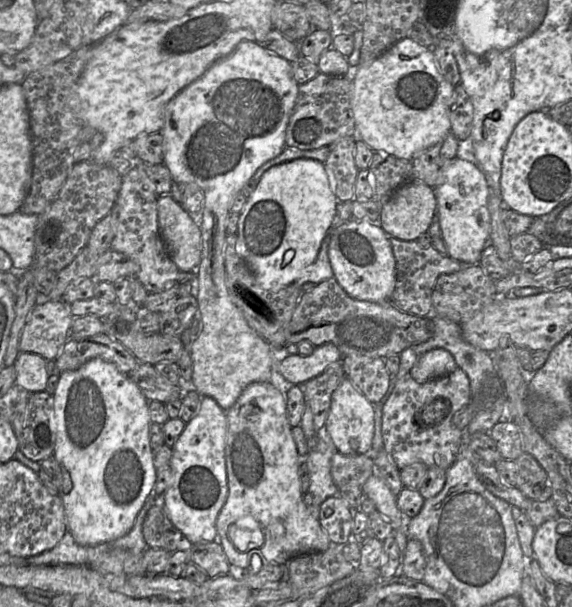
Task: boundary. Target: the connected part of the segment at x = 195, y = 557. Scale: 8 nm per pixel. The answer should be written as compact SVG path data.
M219 541L188 546L190 563L203 570L208 578L228 575L229 561Z

